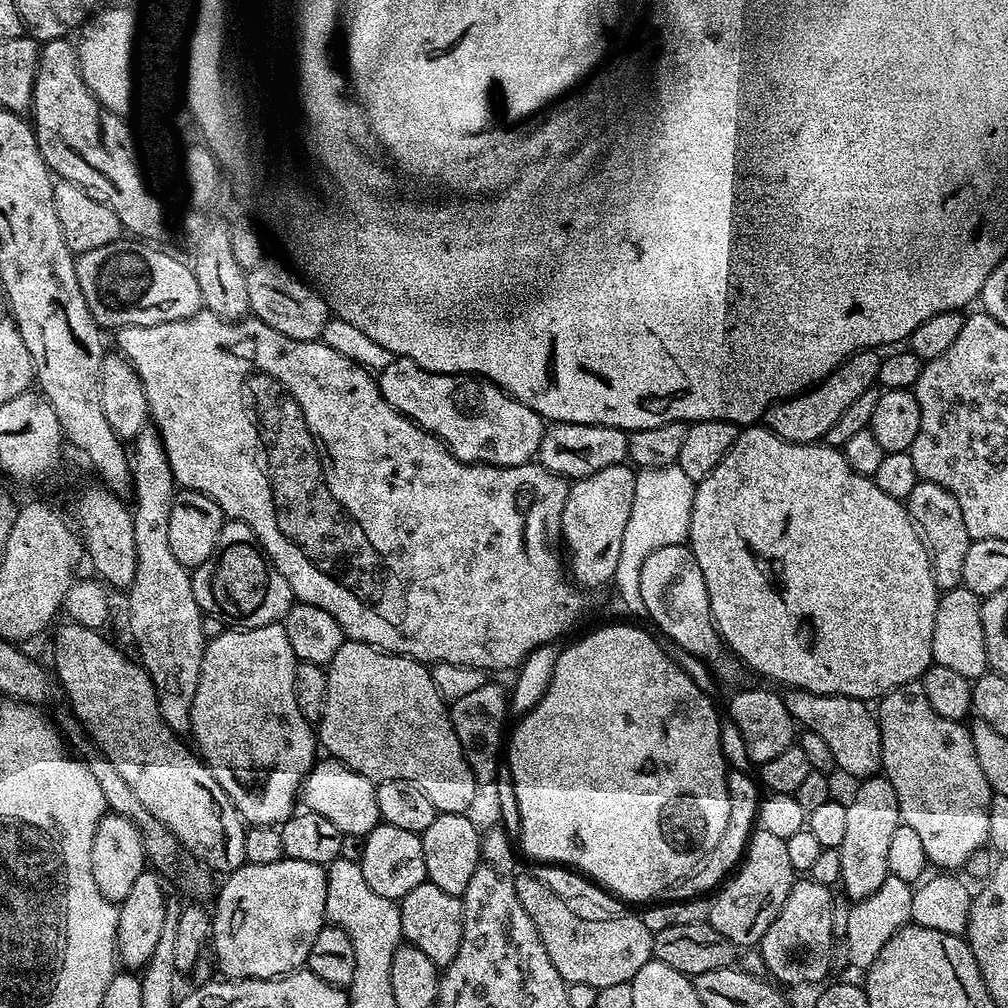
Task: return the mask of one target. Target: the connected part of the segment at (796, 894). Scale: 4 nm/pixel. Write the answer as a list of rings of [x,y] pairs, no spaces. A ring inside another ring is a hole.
[[[800,878],[793,884],[790,894],[786,894],[786,906],[770,922],[770,930],[760,940],[758,951],[764,959],[764,964],[777,976],[775,979],[784,984],[816,984],[819,980],[827,981],[828,972],[833,971],[832,965],[832,939],[831,912],[834,894],[827,888],[825,881],[820,878]]]

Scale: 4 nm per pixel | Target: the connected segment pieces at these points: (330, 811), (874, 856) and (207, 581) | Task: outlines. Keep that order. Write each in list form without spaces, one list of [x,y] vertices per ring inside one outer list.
[[[317,759],[302,785],[302,804],[307,811],[330,818],[330,822],[334,822],[334,826],[338,826],[345,836],[365,837],[381,823],[376,784],[370,778],[350,770],[350,766],[341,760]]]
[[[883,774],[861,779],[854,802],[847,806],[845,837],[839,849],[842,874],[838,878],[846,892],[844,894],[855,902],[869,897],[889,876],[887,849],[901,819],[894,786],[890,786],[887,776]]]
[[[228,520],[222,526],[218,542],[214,542],[214,554],[202,566],[191,569],[190,575],[201,613],[218,618],[232,630],[281,623],[294,603],[286,578],[269,564],[250,526],[237,520]]]

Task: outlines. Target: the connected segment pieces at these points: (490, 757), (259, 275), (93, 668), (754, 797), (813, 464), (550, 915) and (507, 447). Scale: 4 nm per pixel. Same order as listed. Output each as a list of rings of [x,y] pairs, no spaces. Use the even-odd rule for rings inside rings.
[[[485,682],[478,690],[466,694],[466,698],[451,701],[450,715],[454,734],[458,734],[458,742],[468,759],[470,770],[474,774],[477,785],[491,785],[496,778],[496,772],[502,767],[502,745],[505,743],[504,719],[510,716],[510,696],[498,685]]]
[[[268,262],[260,263],[257,268],[247,269],[244,293],[248,299],[248,312],[255,319],[261,320],[267,328],[273,328],[286,338],[319,341],[330,318],[330,309],[319,291],[313,290],[299,279],[296,280],[291,280],[282,269],[275,268]]]
[[[63,623],[55,625],[57,648],[54,676],[66,697],[66,704],[68,700],[67,707],[80,721],[80,727],[92,741],[95,751],[108,759],[114,770],[118,770],[123,781],[130,786],[130,790],[134,790],[138,802],[142,802],[142,806],[146,806],[154,818],[166,825],[175,834],[181,847],[187,853],[194,854],[193,857],[199,863],[204,864],[209,871],[221,874],[240,868],[246,862],[245,821],[241,819],[234,802],[230,802],[226,790],[218,786],[214,774],[203,759],[191,747],[183,748],[176,741],[179,740],[177,733],[166,726],[158,706],[156,687],[148,672],[135,659],[127,660],[103,636],[103,631],[81,624]]]
[[[729,771],[730,822],[726,822],[726,830],[722,833],[722,838],[718,838],[718,846],[714,846],[714,850],[708,852],[707,856],[700,861],[699,866],[684,880],[679,880],[674,886],[670,886],[662,893],[665,901],[695,900],[711,893],[713,890],[719,889],[720,885],[728,879],[733,869],[743,860],[744,851],[748,849],[748,840],[758,824],[756,815],[760,809],[760,801],[762,799],[762,792],[758,787],[757,781],[753,777],[752,780],[744,772]]]
[[[745,427],[737,435],[734,446],[730,446],[726,458],[722,458],[719,466],[705,480],[696,484],[687,543],[702,569],[706,594],[710,594],[712,621],[716,624],[716,631],[725,649],[743,667],[745,664],[753,668],[758,675],[768,680],[788,684],[784,686],[789,689],[801,688],[823,696],[849,696],[855,700],[872,702],[872,699],[883,698],[903,684],[919,681],[934,663],[932,639],[938,589],[932,577],[932,561],[928,558],[924,537],[916,527],[916,521],[910,518],[907,507],[901,501],[890,498],[890,494],[878,490],[871,476],[858,474],[858,470],[846,462],[841,449],[830,448],[823,442],[791,444],[789,440],[768,431],[767,427]]]
[[[531,874],[517,875],[516,889],[526,914],[530,914],[530,922],[534,922],[538,930],[538,938],[542,938],[542,946],[546,946],[546,954],[550,954],[550,962],[554,962],[554,970],[562,974],[565,984],[569,986],[581,984],[584,988],[592,988],[591,990],[626,984],[632,981],[634,974],[638,974],[638,970],[642,970],[642,966],[646,966],[648,960],[653,959],[654,933],[646,930],[646,926],[642,926],[639,915],[624,914],[619,919],[609,921],[587,921],[586,918],[574,914],[553,890],[548,889]]]
[[[393,358],[386,367],[379,369],[378,383],[382,398],[389,407],[400,412],[405,419],[412,421],[428,435],[436,437],[463,464],[492,464],[495,468],[514,468],[529,463],[539,453],[546,421],[483,378],[444,377],[439,373],[426,372],[409,360]]]

